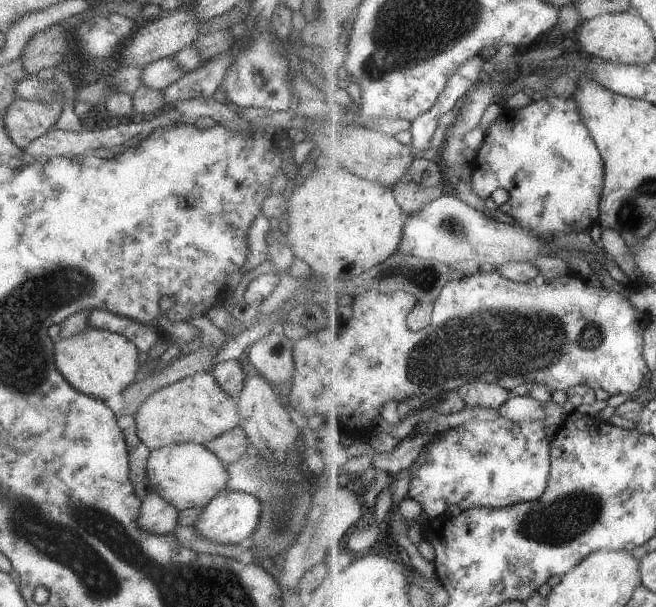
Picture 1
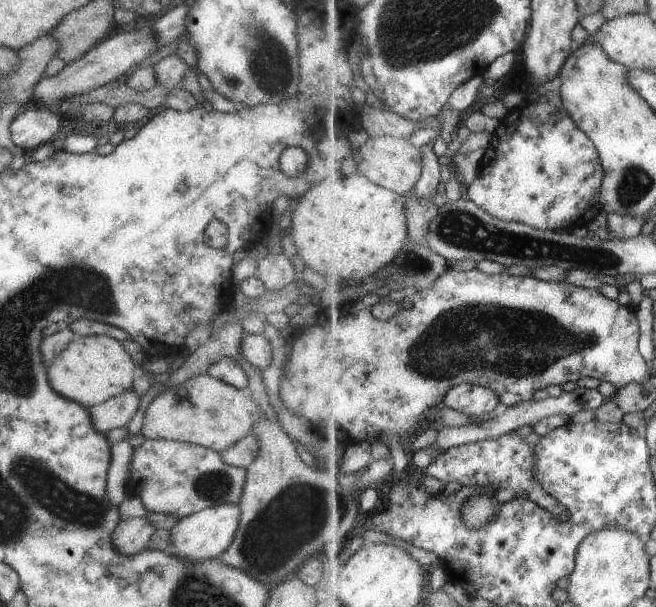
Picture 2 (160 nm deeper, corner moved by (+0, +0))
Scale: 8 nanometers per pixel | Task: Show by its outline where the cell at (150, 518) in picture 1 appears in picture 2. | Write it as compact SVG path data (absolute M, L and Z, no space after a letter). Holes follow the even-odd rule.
M147 514L139 518L127 518L127 520L120 520L119 524L113 528L111 544L119 554L133 556L135 552L147 547L153 532L155 528L149 524Z

